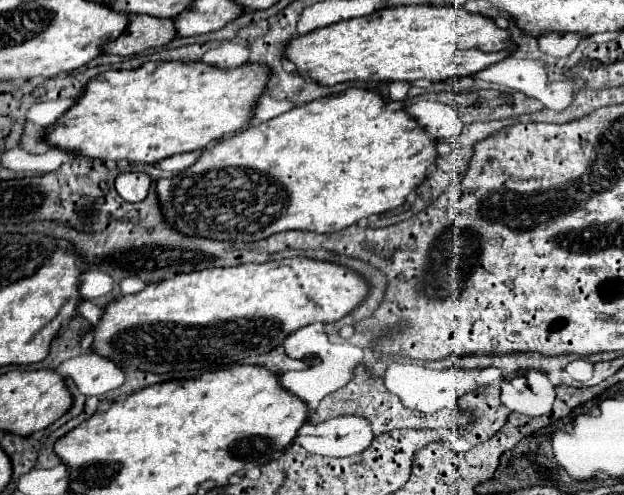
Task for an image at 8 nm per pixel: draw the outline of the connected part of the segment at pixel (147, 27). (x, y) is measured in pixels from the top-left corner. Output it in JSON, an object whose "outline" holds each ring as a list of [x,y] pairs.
{"outline":[[[132,16],[126,30],[118,40],[104,44],[104,54],[132,56],[150,48],[160,48],[176,36],[172,18],[152,18],[152,16]]]}

